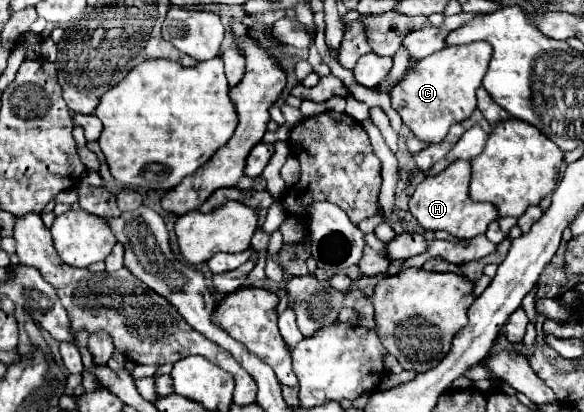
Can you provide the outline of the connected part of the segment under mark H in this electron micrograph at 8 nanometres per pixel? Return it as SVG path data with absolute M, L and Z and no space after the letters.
M458 160L442 170L438 176L428 176L418 184L410 198L410 212L424 230L444 230L458 238L474 238L484 234L488 224L498 220L498 208L490 202L474 202L468 194L470 186L470 162Z

